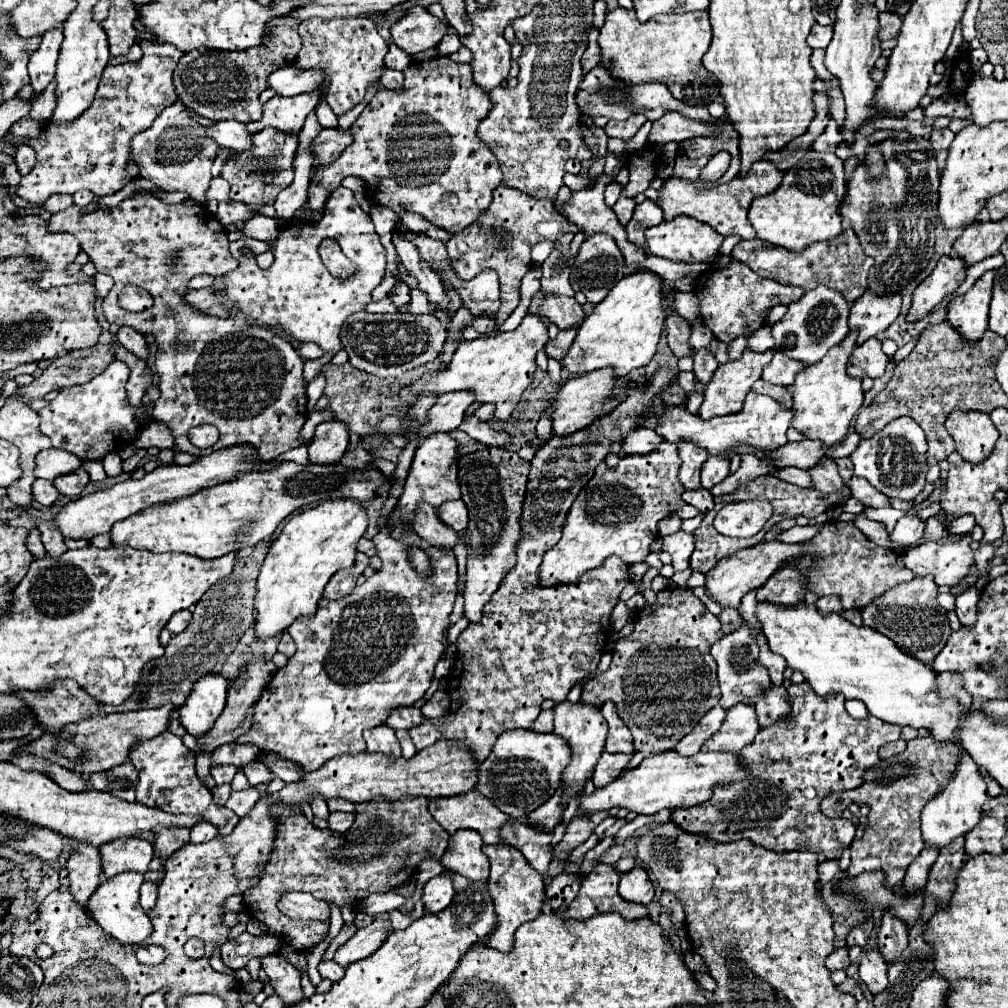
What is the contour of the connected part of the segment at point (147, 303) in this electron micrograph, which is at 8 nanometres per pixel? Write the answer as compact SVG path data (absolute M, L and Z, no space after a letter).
M126 286L120 294L120 306L126 308L128 312L142 312L152 308L152 304L154 298L144 288L138 286Z

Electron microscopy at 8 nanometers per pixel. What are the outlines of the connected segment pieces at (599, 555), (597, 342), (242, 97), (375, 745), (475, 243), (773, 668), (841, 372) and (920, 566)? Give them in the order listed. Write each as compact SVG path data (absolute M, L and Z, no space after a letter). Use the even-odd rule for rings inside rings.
M666 441L650 454L634 454L620 458L614 468L610 468L606 462L600 462L592 480L580 490L568 512L568 520L562 530L562 540L544 554L544 562L540 566L540 582L544 586L554 586L560 582L578 582L584 572L598 568L610 554L618 554L626 564L642 562L650 554L650 544L654 542L654 538L658 538L658 522L674 514L680 506L684 506L684 486L678 478L680 464L682 460L678 456L677 444Z
M646 268L624 276L578 328L578 336L562 360L566 372L572 376L582 376L596 368L610 366L616 370L616 376L622 378L632 370L646 366L656 354L656 344L660 340L668 310L674 306L672 302L676 292L676 288L670 288L668 294L664 294L662 278Z
M286 16L282 20L272 22L272 38L270 42L244 50L244 52L218 52L218 50L192 50L186 52L176 70L174 70L174 86L178 98L186 108L210 120L238 120L238 122L254 122L262 118L260 94L268 88L266 78L288 64L296 62L298 50L302 46L298 34L298 20Z
M388 726L364 730L364 740L366 740L366 752L382 752L382 754L390 754L392 758L400 756L398 740L394 736L394 730Z
M500 184L494 190L492 204L476 218L476 222L472 222L462 232L454 234L452 240L446 244L446 248L458 278L462 280L474 278L486 268L498 274L502 306L496 314L496 324L502 324L520 304L520 282L532 266L532 260L530 260L532 246L542 240L556 240L567 232L576 234L580 231L581 229L575 224L568 222L556 212L554 203L548 204L548 200L536 200L520 192L518 188Z
M758 634L758 646L760 646L760 656L758 656L758 662L762 662L762 666L766 666L768 674L770 674L770 682L780 686L782 684L782 674L784 674L784 668L786 668L786 660L778 654L774 654L772 650L768 650L768 642L766 642L766 636L764 634Z
M850 330L850 334L838 346L834 346L834 350L828 350L828 354L820 362L816 362L796 374L792 426L796 430L800 430L806 438L822 440L822 444L826 448L832 448L834 444L844 440L844 436L850 428L850 420L856 416L856 412L864 400L864 392L860 388L860 378L850 378L846 374L848 358L852 354L852 348L856 346L856 336L858 334L854 334L854 330Z
M970 534L950 536L938 542L926 542L904 554L904 564L914 576L934 576L936 584L956 586L974 564Z

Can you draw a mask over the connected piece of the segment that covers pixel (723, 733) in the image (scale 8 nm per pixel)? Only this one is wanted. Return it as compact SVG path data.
M738 704L732 706L726 712L726 722L722 724L722 730L702 746L702 750L718 750L718 752L740 752L744 746L754 742L754 736L758 734L758 722L754 714L754 706Z

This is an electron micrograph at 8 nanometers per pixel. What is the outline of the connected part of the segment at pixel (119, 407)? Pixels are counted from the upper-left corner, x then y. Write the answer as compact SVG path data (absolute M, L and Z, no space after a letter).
M114 360L100 376L96 376L88 384L60 390L58 396L38 412L42 434L52 440L54 448L66 450L80 460L102 460L106 454L122 448L128 438L126 434L134 436L144 428L142 422L146 418L145 407L154 405L160 397L158 386L152 386L144 395L142 404L138 408L132 408L128 404L128 394L124 388L128 378L130 368L124 362Z

